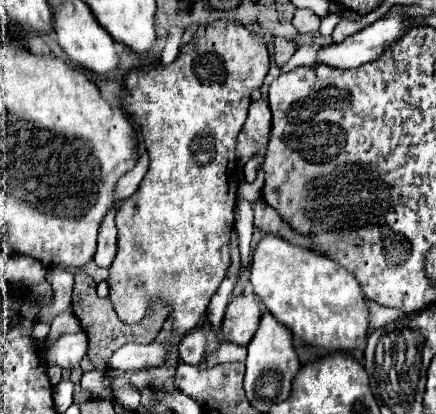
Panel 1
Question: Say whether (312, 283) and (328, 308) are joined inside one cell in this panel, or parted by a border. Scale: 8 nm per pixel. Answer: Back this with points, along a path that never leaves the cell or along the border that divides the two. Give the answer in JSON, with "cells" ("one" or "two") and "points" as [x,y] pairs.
{"cells":"one","points":[[317,299]]}

